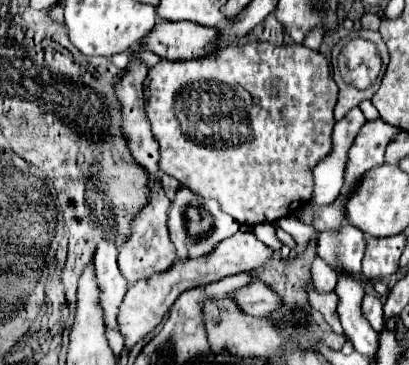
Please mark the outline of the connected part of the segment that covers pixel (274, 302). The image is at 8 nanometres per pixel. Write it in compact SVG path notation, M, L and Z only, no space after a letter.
M252 281L246 287L234 291L232 299L242 313L258 317L270 317L282 305L280 297L262 281Z

